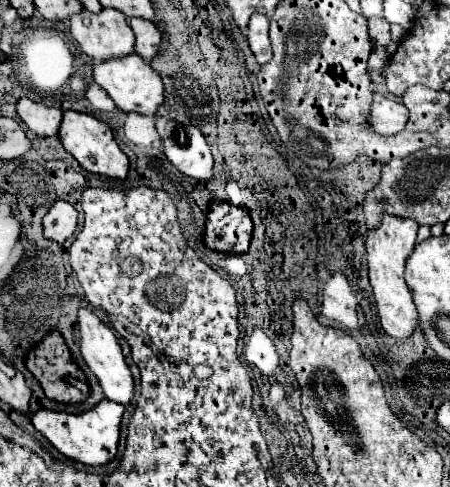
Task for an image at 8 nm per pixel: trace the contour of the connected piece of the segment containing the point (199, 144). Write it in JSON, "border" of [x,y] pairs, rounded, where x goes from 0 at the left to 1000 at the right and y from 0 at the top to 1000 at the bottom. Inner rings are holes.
{"border":[[[364,222],[342,238],[342,246],[347,246],[347,267],[360,283],[369,324],[413,361],[427,361],[440,370],[467,366],[471,361],[471,337],[476,337],[471,316],[467,316],[467,300],[458,296],[449,271],[431,255],[422,255],[418,238],[391,222]]]}

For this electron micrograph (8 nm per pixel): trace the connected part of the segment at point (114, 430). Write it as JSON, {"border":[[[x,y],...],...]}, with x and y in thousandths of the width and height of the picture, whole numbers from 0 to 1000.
{"border":[[[227,821],[204,842],[191,842],[182,850],[147,850],[147,846],[120,846],[98,838],[80,842],[71,850],[71,871],[147,940],[160,940],[196,957],[222,957],[222,953],[240,953],[258,936],[271,850],[276,850],[276,834],[244,821]]]}

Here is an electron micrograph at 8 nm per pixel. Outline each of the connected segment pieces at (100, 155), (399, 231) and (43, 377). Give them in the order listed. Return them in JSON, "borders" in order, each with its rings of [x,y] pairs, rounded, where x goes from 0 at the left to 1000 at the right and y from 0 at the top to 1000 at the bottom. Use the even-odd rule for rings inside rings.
{"borders":[[[[142,226],[138,230],[138,255],[129,267],[129,283],[133,283],[138,300],[147,304],[147,312],[156,312],[191,353],[227,357],[227,361],[244,361],[244,366],[271,366],[271,370],[280,366],[280,357],[284,357],[280,316],[253,292],[249,267],[231,251],[213,246],[209,238],[187,234],[187,230]]],[[[853,439],[849,464],[840,472],[818,472],[813,517],[818,517],[818,550],[822,550],[822,587],[836,612],[836,632],[844,649],[844,665],[853,682],[880,698],[902,698],[929,674],[929,637],[916,616],[916,595],[898,579],[902,530],[916,522],[924,505],[929,460],[907,448],[876,448]]],[[[129,678],[102,686],[98,698],[67,719],[67,727],[58,731],[58,756],[76,768],[111,821],[142,830],[187,821],[187,809],[173,797],[138,780],[142,768],[156,768],[160,776],[191,784],[191,772],[160,739],[156,719]]]]}

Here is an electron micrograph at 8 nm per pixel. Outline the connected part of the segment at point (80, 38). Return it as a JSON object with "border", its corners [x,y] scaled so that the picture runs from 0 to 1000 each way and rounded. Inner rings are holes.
{"border":[[[231,16],[218,29],[182,21],[151,37],[160,78],[209,127],[267,119],[298,107],[298,70],[284,37],[262,21]]]}

